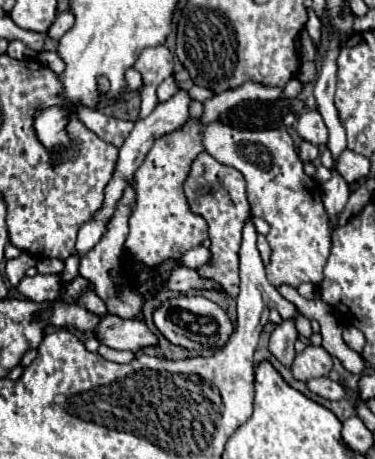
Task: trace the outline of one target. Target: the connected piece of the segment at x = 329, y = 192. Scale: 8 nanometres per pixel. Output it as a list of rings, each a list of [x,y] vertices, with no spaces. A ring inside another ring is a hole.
[[[333,170],[333,178],[323,184],[323,204],[325,204],[325,210],[329,214],[331,230],[337,228],[335,218],[339,218],[339,210],[345,208],[347,198],[349,198],[347,182],[343,180],[343,176],[337,170]]]

